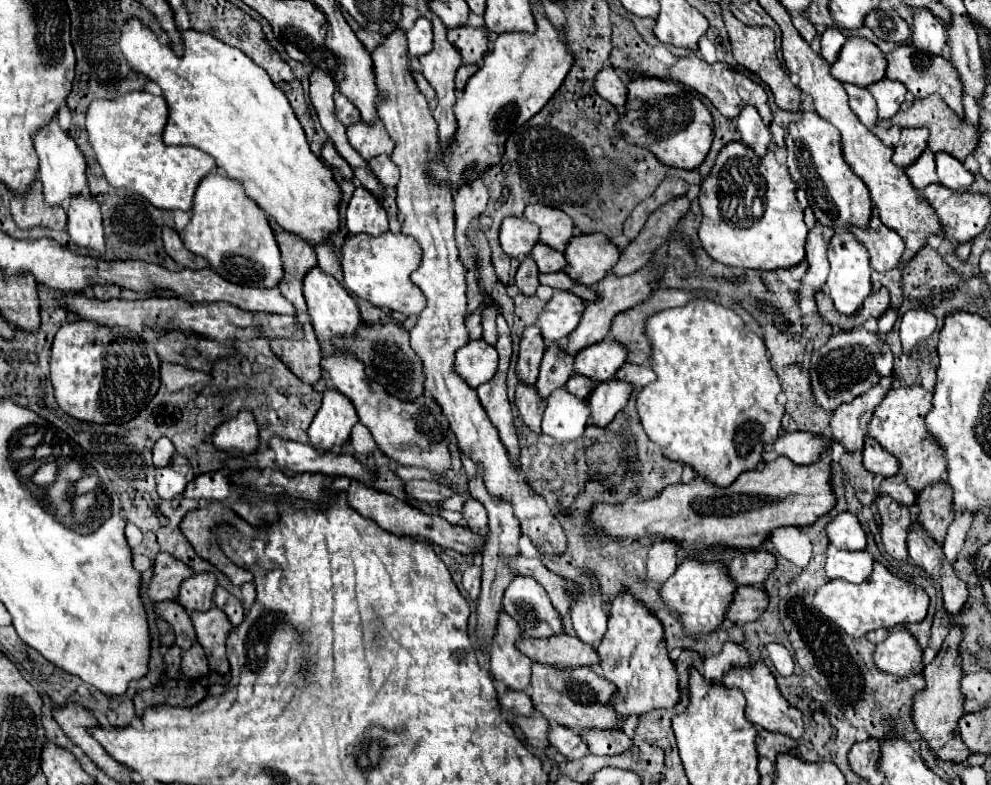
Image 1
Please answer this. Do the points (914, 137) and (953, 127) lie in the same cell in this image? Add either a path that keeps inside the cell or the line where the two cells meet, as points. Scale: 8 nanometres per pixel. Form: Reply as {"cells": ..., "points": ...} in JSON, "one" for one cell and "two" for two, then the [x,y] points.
{"cells":"two","points":[[903,129],[922,127],[927,128],[928,140],[926,149]]}

